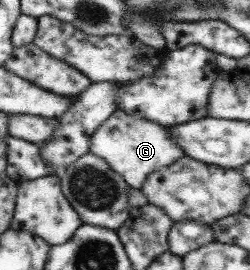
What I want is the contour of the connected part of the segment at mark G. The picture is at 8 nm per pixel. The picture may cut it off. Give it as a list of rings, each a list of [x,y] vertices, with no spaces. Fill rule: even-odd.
[[[118,109],[92,135],[91,153],[100,155],[118,173],[121,174],[131,188],[138,189],[148,175],[166,168],[176,162],[176,158],[184,156],[183,149],[176,144],[174,133],[168,125],[150,119],[136,118],[125,110]]]

